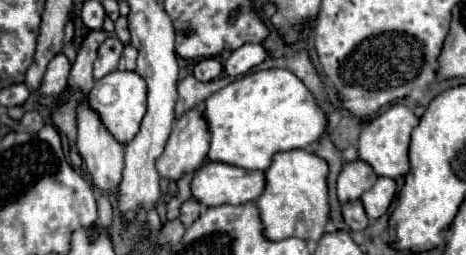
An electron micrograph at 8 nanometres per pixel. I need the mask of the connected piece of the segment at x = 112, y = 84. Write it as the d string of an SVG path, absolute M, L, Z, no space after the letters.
M112 71L110 75L98 79L88 95L88 107L98 113L104 127L110 131L110 135L126 145L134 139L138 133L140 121L146 113L146 81L134 73L134 71Z

